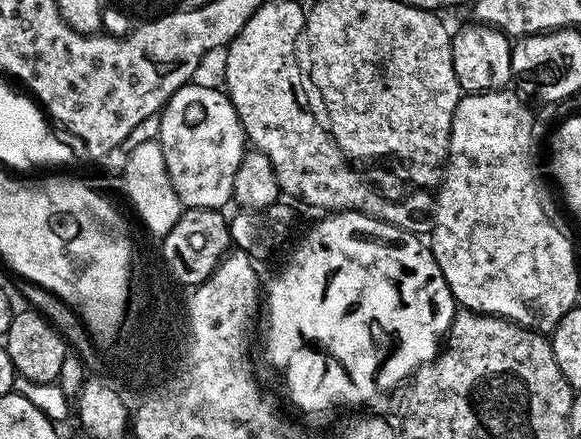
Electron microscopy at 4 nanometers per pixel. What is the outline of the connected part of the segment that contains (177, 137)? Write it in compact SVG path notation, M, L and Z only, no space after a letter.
M198 83L185 84L172 94L160 113L156 136L163 146L167 174L183 205L222 210L230 199L235 199L234 180L248 151L248 141L225 91L217 92Z

